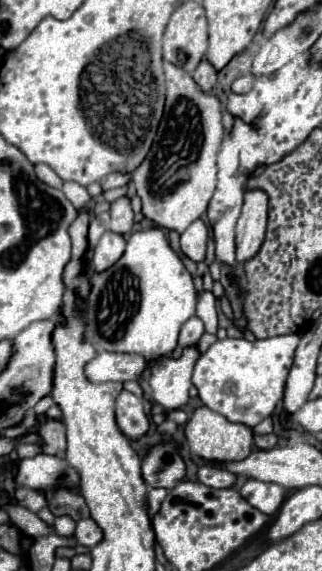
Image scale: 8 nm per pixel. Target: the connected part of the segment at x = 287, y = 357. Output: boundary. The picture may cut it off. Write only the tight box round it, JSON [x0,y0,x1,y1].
[192,333,300,427]

